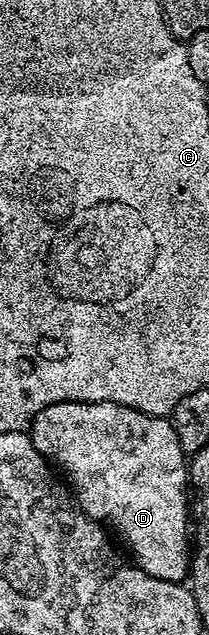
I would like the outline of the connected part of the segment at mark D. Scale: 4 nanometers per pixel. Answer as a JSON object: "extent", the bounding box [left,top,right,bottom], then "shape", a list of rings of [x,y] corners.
{"extent":[28,402,192,582],"shape":[[[57,402],[37,414],[28,433],[46,461],[64,475],[81,510],[126,541],[134,553],[133,565],[148,572],[148,576],[156,576],[156,580],[182,582],[189,575],[192,534],[186,529],[191,529],[192,522],[188,517],[188,456],[176,440],[169,417],[153,418],[114,402]]]}

